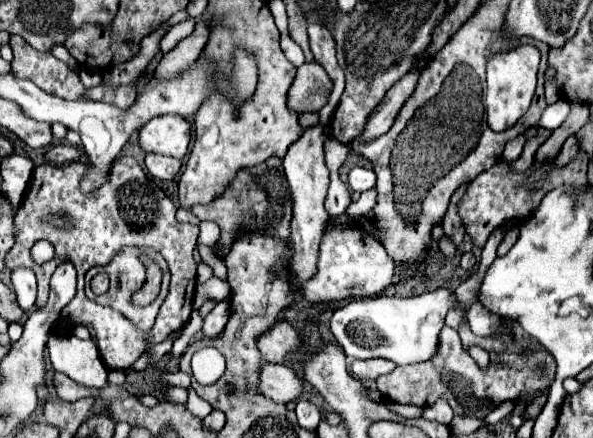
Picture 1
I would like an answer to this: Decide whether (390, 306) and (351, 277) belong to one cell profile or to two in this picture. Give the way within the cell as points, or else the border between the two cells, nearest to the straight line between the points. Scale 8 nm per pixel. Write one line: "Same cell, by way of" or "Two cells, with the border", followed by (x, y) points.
Two cells, with the border (339, 304), (346, 302), (346, 300), (378, 296)

